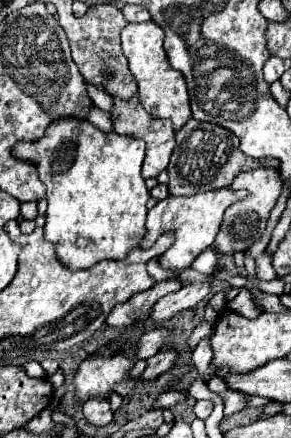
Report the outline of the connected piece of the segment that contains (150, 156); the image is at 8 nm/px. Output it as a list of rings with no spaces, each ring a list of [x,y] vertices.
[[[115,97],[115,107],[111,111],[111,117],[113,117],[113,125],[115,125],[115,133],[119,135],[131,135],[131,137],[137,137],[137,139],[143,139],[147,143],[147,157],[143,161],[143,177],[157,177],[169,163],[169,157],[171,157],[171,151],[175,147],[175,131],[169,123],[169,119],[157,119],[153,115],[149,115],[137,97],[133,97],[131,101],[123,101],[119,97]]]

